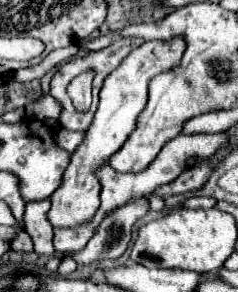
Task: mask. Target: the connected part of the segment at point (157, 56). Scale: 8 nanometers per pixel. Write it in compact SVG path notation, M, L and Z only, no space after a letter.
M174 38L170 42L144 42L140 48L134 48L122 64L104 80L104 86L100 90L100 104L94 114L94 120L90 128L86 130L86 136L82 144L70 154L70 164L64 172L64 180L60 188L50 196L52 208L50 208L50 222L54 226L66 228L66 226L78 226L94 216L94 212L100 206L100 180L96 176L98 168L102 164L108 164L110 156L122 148L128 134L134 130L138 114L144 110L148 100L148 80L164 70L170 70L172 66L178 66L180 56L184 50L184 42L180 38Z

